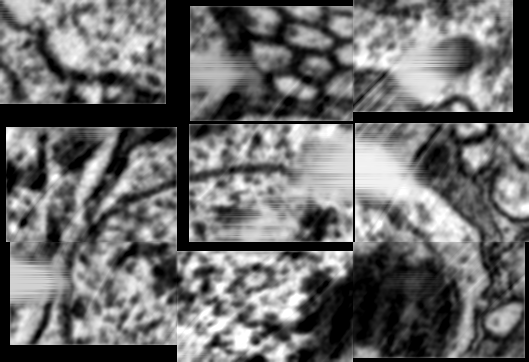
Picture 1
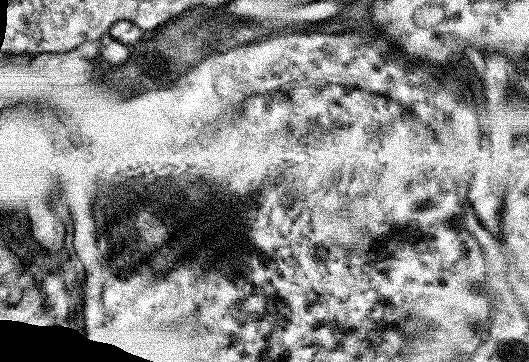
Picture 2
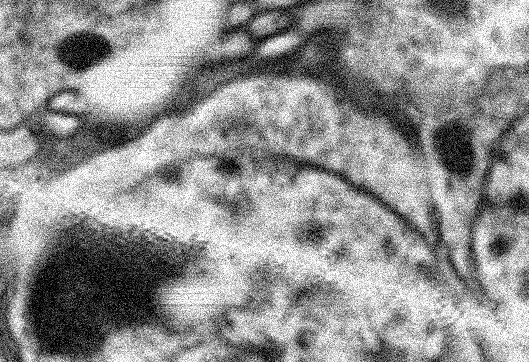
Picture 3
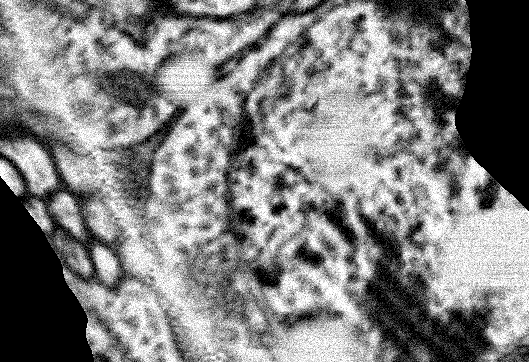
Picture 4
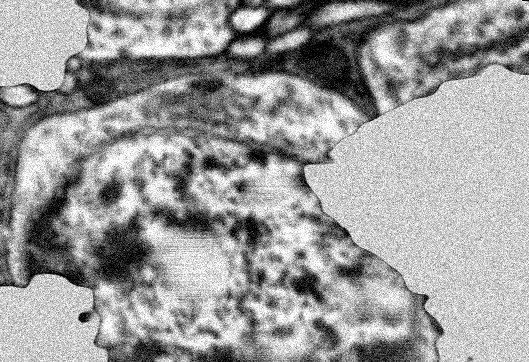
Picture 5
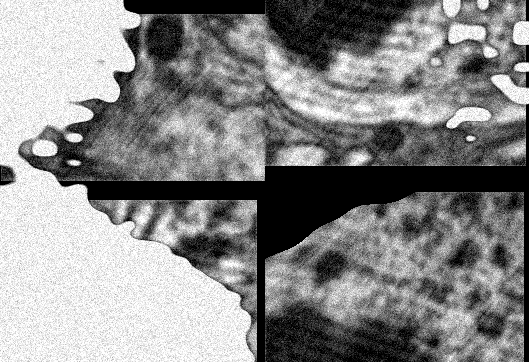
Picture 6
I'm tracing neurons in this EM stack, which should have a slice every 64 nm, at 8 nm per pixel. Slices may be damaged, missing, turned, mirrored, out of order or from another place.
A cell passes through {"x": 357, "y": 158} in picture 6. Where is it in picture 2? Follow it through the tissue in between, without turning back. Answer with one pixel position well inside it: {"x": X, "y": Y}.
{"x": 111, "y": 51}

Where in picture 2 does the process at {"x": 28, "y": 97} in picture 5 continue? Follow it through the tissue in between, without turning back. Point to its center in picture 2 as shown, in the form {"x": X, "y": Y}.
{"x": 66, "y": 71}

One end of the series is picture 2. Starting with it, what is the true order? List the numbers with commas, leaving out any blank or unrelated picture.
2, 1, 3, 6, 4, 5

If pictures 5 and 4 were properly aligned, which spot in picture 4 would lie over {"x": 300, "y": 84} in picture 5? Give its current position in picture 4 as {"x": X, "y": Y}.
{"x": 150, "y": 204}

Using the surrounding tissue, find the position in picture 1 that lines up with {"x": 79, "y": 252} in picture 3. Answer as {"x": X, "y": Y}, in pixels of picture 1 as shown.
{"x": 421, "y": 285}

